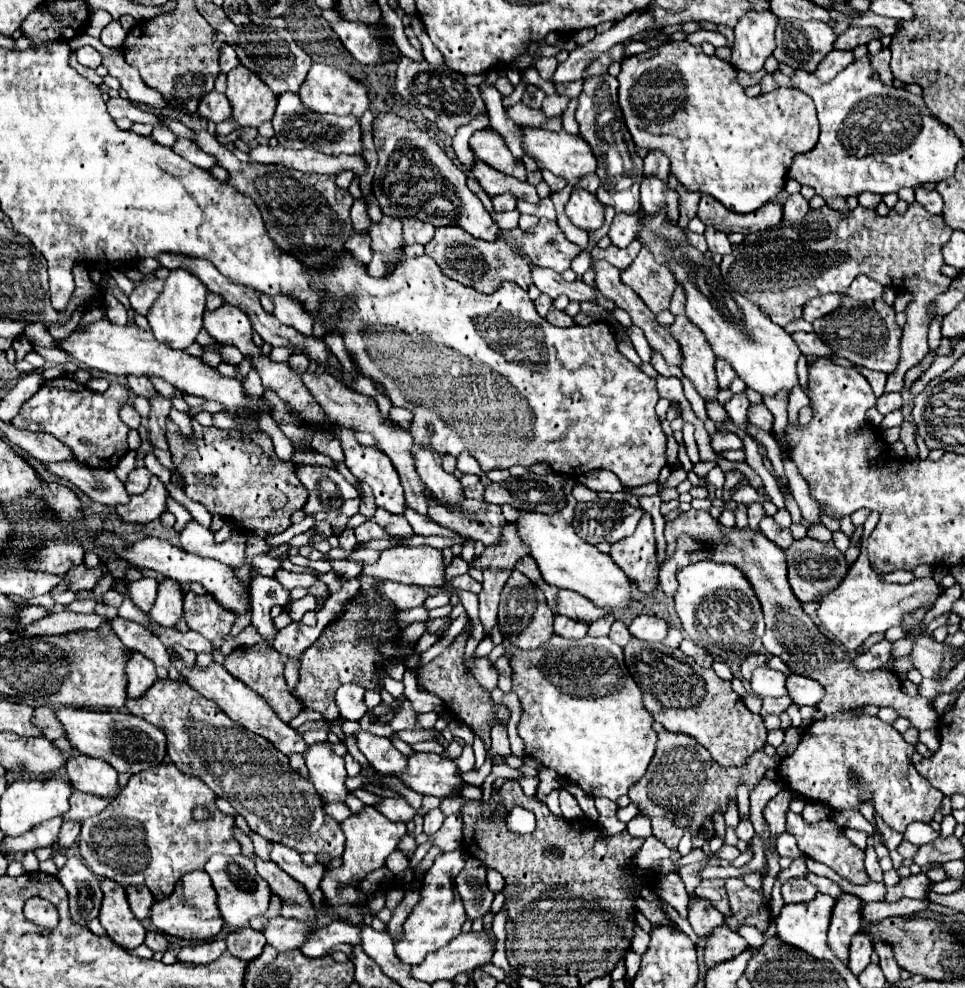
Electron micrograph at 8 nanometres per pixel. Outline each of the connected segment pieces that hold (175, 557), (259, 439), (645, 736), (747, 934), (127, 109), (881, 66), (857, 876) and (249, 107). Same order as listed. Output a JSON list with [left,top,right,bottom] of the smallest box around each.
[[96,532,250,616],[168,420,308,538],[510,636,656,800],[737,921,776,949],[106,98,166,126],[870,48,892,86],[786,812,868,884],[216,64,278,136]]

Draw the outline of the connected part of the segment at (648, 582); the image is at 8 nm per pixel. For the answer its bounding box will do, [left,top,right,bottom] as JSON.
[610,514,658,596]

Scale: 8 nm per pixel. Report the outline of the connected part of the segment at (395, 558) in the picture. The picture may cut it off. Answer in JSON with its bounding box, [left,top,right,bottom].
[360,546,444,586]

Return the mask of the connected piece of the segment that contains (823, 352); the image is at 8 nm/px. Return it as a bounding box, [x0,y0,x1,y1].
[792,332,830,356]

